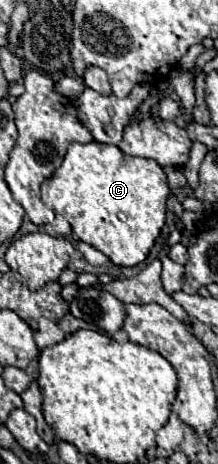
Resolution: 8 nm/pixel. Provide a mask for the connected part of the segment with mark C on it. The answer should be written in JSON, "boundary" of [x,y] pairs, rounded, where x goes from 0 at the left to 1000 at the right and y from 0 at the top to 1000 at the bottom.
{"boundary":[[[335,306],[289,341],[289,353],[188,397],[188,427],[197,440],[243,448],[261,461],[298,466],[335,491],[335,504],[372,517],[417,526],[427,534],[463,539],[518,569],[537,573],[619,573],[647,569],[683,539],[711,526],[748,483],[757,483],[757,435],[775,422],[766,379],[748,362],[674,341],[610,341],[555,332],[555,323],[518,310],[408,306],[362,310]]]}

